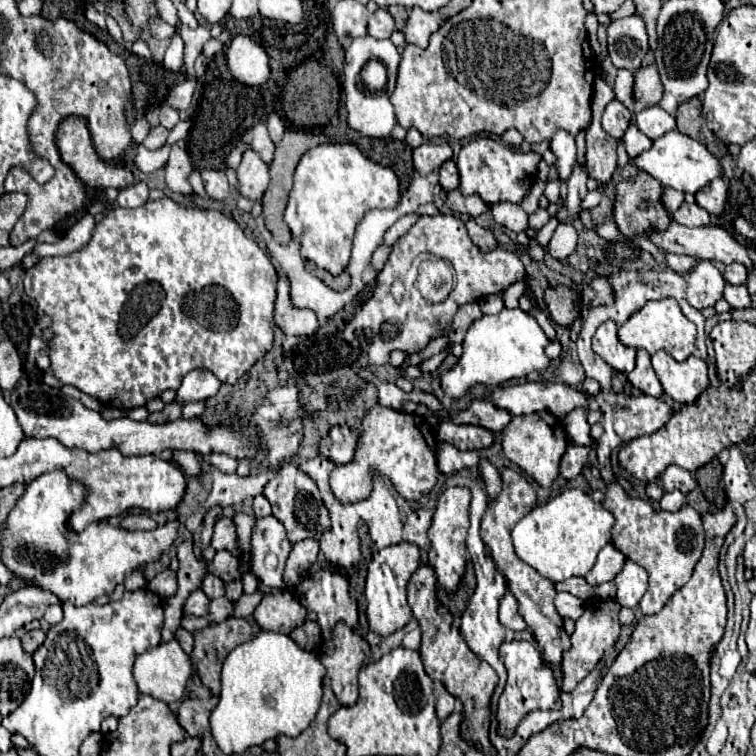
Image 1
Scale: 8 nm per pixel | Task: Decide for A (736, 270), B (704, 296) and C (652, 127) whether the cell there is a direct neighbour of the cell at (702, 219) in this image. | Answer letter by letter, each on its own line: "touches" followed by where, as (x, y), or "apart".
A: apart
B: apart
C: apart

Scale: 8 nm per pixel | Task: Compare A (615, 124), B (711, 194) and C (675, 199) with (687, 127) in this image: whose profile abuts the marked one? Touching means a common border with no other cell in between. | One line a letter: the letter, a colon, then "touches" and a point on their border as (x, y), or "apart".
A: apart
B: apart
C: apart

